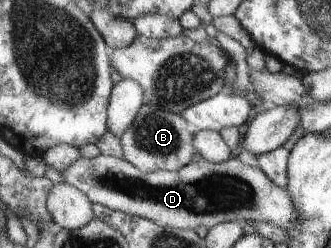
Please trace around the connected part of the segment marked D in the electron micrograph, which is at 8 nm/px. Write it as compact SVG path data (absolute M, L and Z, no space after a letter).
M101 154L94 158L79 158L62 174L67 183L76 186L83 194L88 195L93 204L102 204L111 210L124 212L131 216L140 216L157 222L161 226L176 229L195 229L199 226L211 229L223 223L235 221L242 223L248 220L249 222L266 222L290 231L301 220L301 212L297 210L288 190L277 186L277 183L273 182L264 170L243 164L235 155L222 163L207 162L202 158L199 162L192 162L177 171L145 172L125 157L117 158Z

